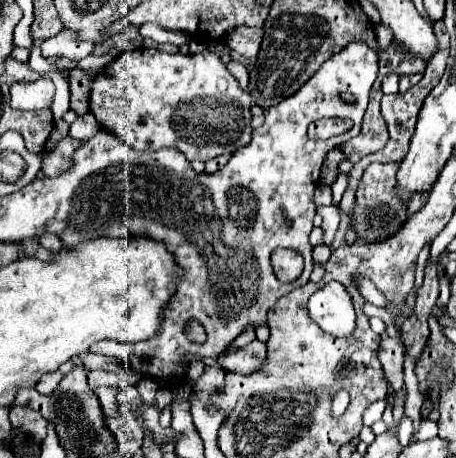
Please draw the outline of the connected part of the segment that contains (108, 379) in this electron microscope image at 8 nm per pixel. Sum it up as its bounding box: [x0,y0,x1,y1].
[89,370,119,390]

